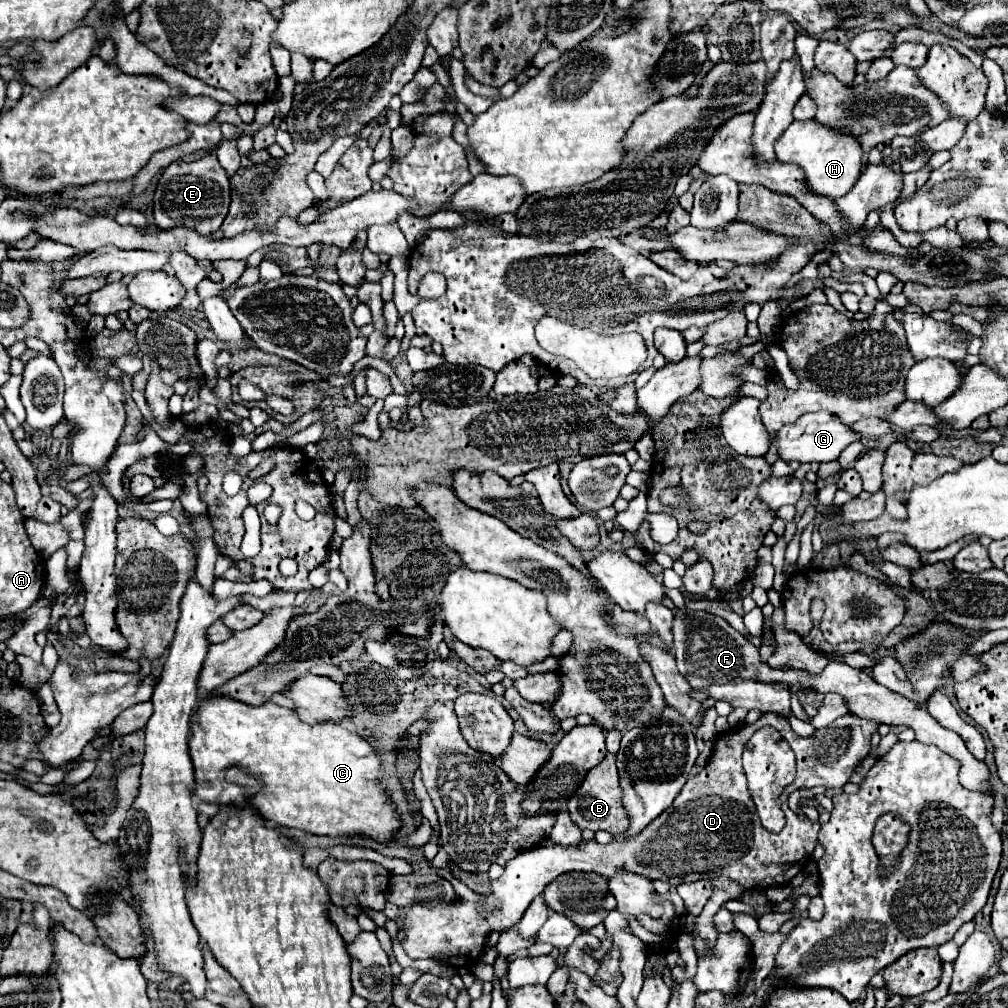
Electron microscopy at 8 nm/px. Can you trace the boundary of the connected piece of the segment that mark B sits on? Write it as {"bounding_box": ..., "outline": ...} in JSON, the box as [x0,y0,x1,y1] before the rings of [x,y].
{"bounding_box":[568,755,628,835],"outline":[[[606,755],[600,765],[588,771],[584,783],[580,785],[580,791],[568,801],[568,811],[572,821],[580,829],[590,831],[610,831],[612,835],[620,835],[628,827],[628,817],[624,815],[624,809],[620,807],[620,789],[618,789],[618,771],[616,771],[616,757]]]}

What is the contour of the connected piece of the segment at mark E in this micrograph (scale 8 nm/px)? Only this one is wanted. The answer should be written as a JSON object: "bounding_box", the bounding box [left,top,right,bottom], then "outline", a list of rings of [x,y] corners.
{"bounding_box":[154,151,230,235],"outline":[[[210,151],[198,161],[184,163],[184,161],[174,161],[170,163],[156,187],[154,193],[154,225],[160,231],[176,229],[176,227],[186,227],[196,231],[198,235],[210,235],[220,229],[230,205],[230,183],[226,171],[220,167],[216,153]]]}

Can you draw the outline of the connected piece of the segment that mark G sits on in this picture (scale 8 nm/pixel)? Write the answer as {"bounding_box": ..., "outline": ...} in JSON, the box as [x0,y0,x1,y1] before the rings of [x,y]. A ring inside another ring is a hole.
{"bounding_box":[772,411,860,463],"outline":[[[816,411],[816,413],[804,413],[798,421],[784,425],[776,439],[772,441],[772,445],[776,445],[776,455],[778,459],[790,463],[790,461],[798,461],[798,463],[822,463],[822,461],[834,461],[838,459],[838,455],[854,441],[858,441],[860,437],[856,433],[850,431],[848,425],[842,425],[834,415],[828,415],[828,411]]]}

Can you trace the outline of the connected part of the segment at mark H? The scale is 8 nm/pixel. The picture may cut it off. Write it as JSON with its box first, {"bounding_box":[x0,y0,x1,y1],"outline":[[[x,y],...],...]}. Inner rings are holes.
{"bounding_box":[774,119,862,199],"outline":[[[814,119],[792,121],[790,127],[776,139],[774,151],[780,163],[800,165],[806,175],[808,189],[820,197],[836,199],[846,195],[862,173],[860,143],[856,143],[856,139],[848,139],[846,135],[836,135],[836,131],[828,131],[828,127],[820,127]]]}

